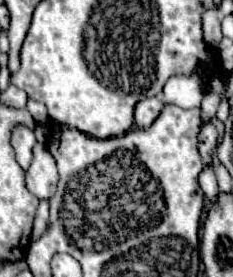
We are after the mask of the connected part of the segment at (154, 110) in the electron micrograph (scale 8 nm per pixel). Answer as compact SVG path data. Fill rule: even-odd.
M151 97L151 99L143 99L141 103L137 103L135 107L135 125L137 127L149 127L157 117L159 113L163 111L163 103L161 99L157 97Z

